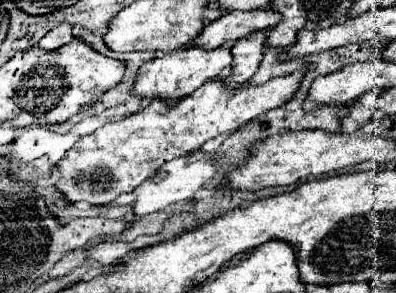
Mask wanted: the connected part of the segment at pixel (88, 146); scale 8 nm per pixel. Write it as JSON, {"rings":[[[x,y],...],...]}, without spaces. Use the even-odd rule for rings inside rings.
{"rings":[[[304,69],[286,77],[274,77],[258,87],[240,85],[236,89],[230,89],[224,81],[214,79],[206,81],[192,95],[176,101],[172,107],[166,101],[152,101],[144,111],[106,123],[92,135],[80,137],[56,163],[56,171],[60,173],[56,189],[72,203],[78,203],[78,189],[82,187],[92,195],[84,197],[84,201],[114,201],[122,193],[130,193],[142,181],[150,179],[166,161],[192,153],[200,149],[202,143],[216,139],[218,135],[234,133],[254,117],[290,101],[300,87],[302,75]]]}

